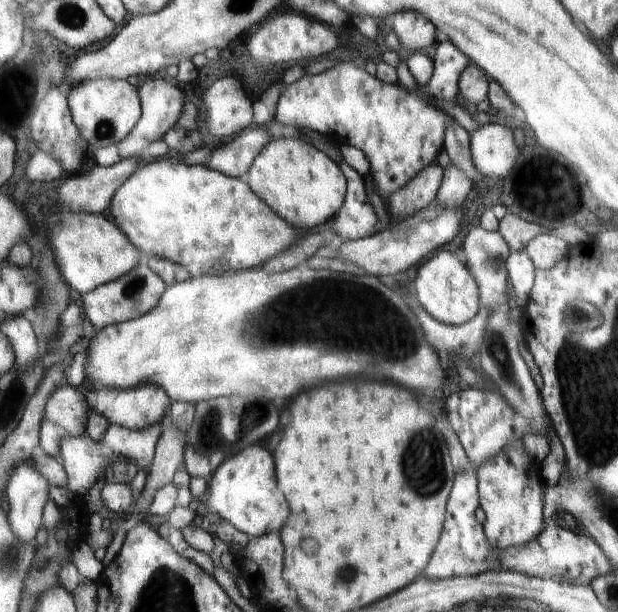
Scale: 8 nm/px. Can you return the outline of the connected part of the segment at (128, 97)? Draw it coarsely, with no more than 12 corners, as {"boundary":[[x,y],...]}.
{"boundary":[[104,77],[66,97],[91,152],[142,118],[127,79]]}

